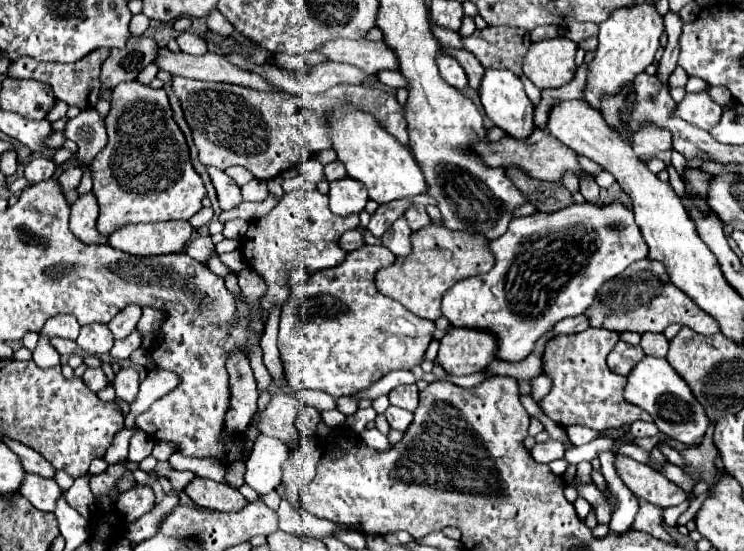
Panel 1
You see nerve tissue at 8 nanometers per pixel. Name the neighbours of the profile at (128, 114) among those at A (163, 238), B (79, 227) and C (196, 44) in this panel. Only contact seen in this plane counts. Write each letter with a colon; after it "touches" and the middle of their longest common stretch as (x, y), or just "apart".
A: touches (147, 222)
B: touches (97, 215)
C: apart

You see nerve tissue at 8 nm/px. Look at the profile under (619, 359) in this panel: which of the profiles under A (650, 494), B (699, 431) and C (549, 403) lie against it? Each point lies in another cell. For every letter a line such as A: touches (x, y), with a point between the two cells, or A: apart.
A: apart
B: touches (635, 365)
C: touches (608, 364)

